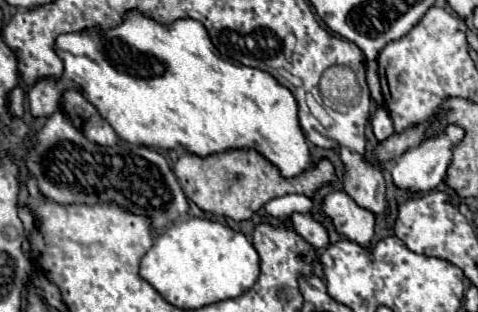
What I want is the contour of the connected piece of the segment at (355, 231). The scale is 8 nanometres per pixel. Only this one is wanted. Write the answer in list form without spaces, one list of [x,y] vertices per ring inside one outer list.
[[[332,191],[322,201],[322,211],[332,219],[334,229],[350,241],[368,247],[374,235],[376,217],[370,209],[360,207],[346,191]]]

